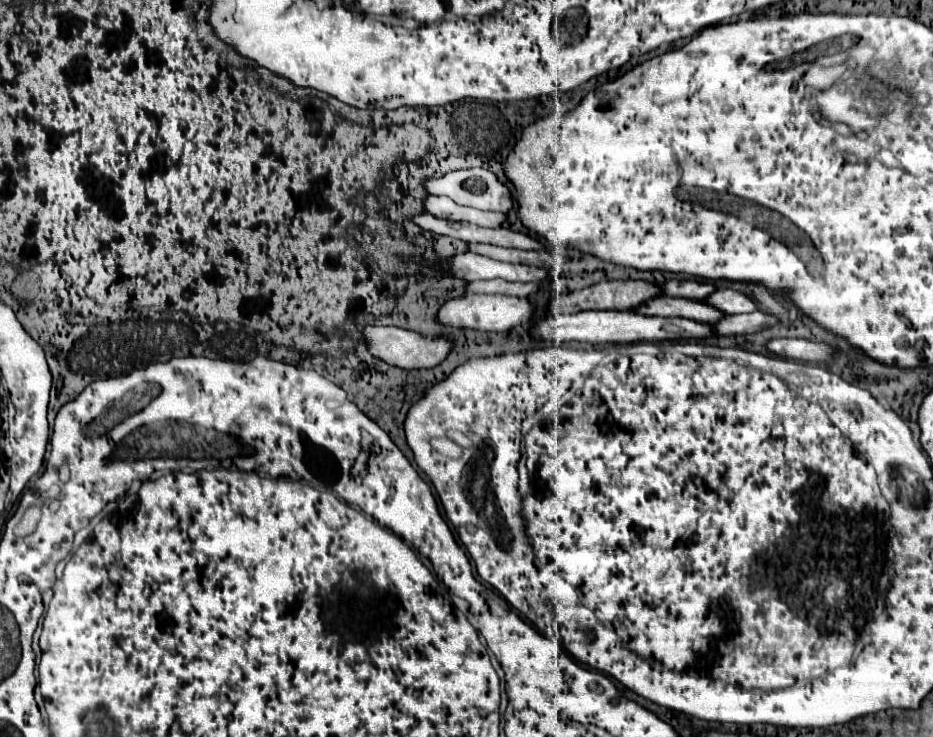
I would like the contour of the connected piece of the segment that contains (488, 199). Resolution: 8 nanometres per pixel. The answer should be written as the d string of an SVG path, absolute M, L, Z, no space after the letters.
M461 169L451 171L439 179L425 183L431 195L447 195L459 205L469 205L483 211L509 213L513 209L513 195L505 183L489 169Z

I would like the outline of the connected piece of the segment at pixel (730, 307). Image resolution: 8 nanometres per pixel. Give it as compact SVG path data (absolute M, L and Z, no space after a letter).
M717 289L713 295L707 297L707 301L717 309L721 309L725 315L751 313L757 309L757 301L737 289Z

